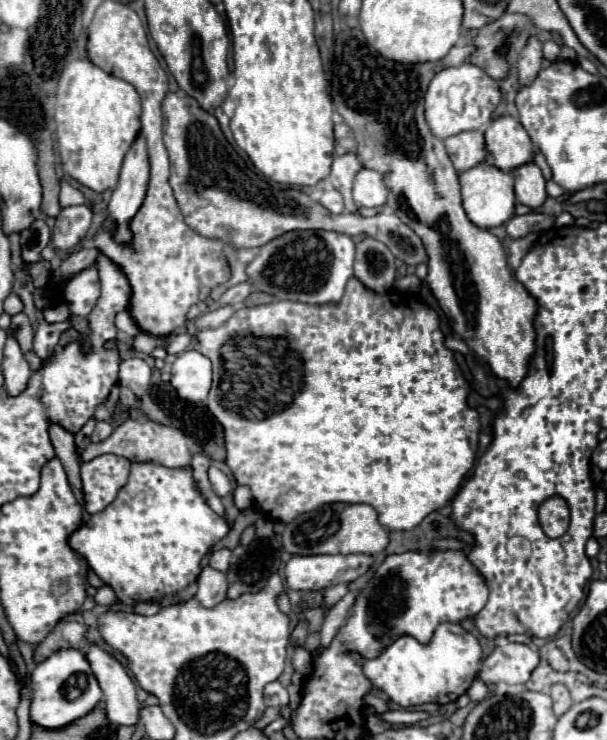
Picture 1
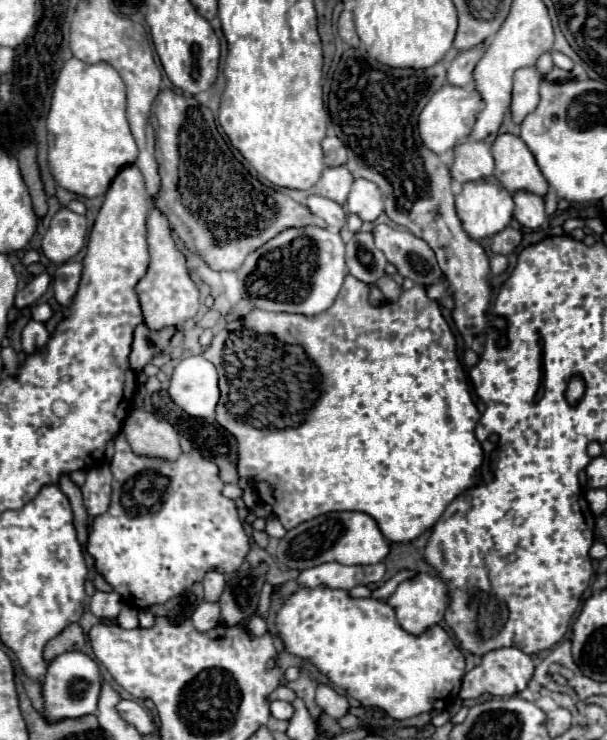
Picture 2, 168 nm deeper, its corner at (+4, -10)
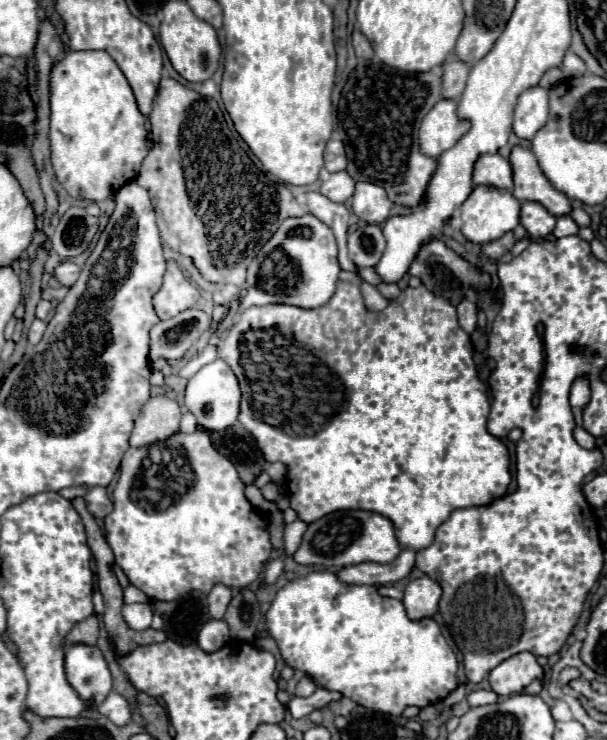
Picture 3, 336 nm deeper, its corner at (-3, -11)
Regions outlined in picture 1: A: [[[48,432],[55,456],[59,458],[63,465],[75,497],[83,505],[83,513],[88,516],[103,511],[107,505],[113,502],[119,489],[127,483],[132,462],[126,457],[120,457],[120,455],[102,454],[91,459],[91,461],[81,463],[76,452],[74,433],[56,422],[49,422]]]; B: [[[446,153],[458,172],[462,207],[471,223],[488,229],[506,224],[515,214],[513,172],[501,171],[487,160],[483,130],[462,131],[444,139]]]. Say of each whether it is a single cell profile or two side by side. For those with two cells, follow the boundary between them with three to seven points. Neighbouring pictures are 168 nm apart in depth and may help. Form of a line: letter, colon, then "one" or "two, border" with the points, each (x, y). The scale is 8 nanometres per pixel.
A: two, border (80, 462), (79, 478), (81, 481), (83, 504)
B: two, border (487, 160), (472, 166), (458, 172)

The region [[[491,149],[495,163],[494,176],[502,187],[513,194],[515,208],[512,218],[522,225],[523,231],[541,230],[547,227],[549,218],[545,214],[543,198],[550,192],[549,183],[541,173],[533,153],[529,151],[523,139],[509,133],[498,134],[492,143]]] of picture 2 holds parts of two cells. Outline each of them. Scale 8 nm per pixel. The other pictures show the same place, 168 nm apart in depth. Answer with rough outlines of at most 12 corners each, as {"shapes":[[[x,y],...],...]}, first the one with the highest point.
{"shapes":[[[498,134],[494,176],[509,193],[544,198],[549,183],[520,136]],[[528,191],[513,193],[512,218],[523,231],[547,227],[544,200]]]}

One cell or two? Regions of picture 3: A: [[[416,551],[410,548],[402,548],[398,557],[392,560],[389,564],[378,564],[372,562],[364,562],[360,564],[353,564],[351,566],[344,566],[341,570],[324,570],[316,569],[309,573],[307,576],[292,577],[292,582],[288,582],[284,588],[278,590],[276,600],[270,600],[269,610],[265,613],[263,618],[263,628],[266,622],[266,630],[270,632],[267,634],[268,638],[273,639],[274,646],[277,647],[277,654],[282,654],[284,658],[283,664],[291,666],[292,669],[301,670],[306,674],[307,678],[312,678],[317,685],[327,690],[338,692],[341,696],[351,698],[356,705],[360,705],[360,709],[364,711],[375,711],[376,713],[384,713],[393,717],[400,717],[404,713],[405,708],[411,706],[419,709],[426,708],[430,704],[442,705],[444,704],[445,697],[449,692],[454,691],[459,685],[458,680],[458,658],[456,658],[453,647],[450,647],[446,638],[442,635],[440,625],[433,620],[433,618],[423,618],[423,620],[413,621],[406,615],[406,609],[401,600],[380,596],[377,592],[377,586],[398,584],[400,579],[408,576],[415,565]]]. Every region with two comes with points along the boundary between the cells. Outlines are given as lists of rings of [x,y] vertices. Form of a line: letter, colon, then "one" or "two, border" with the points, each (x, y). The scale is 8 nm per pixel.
A: two, border (334, 570), (335, 577), (346, 583), (376, 586)

